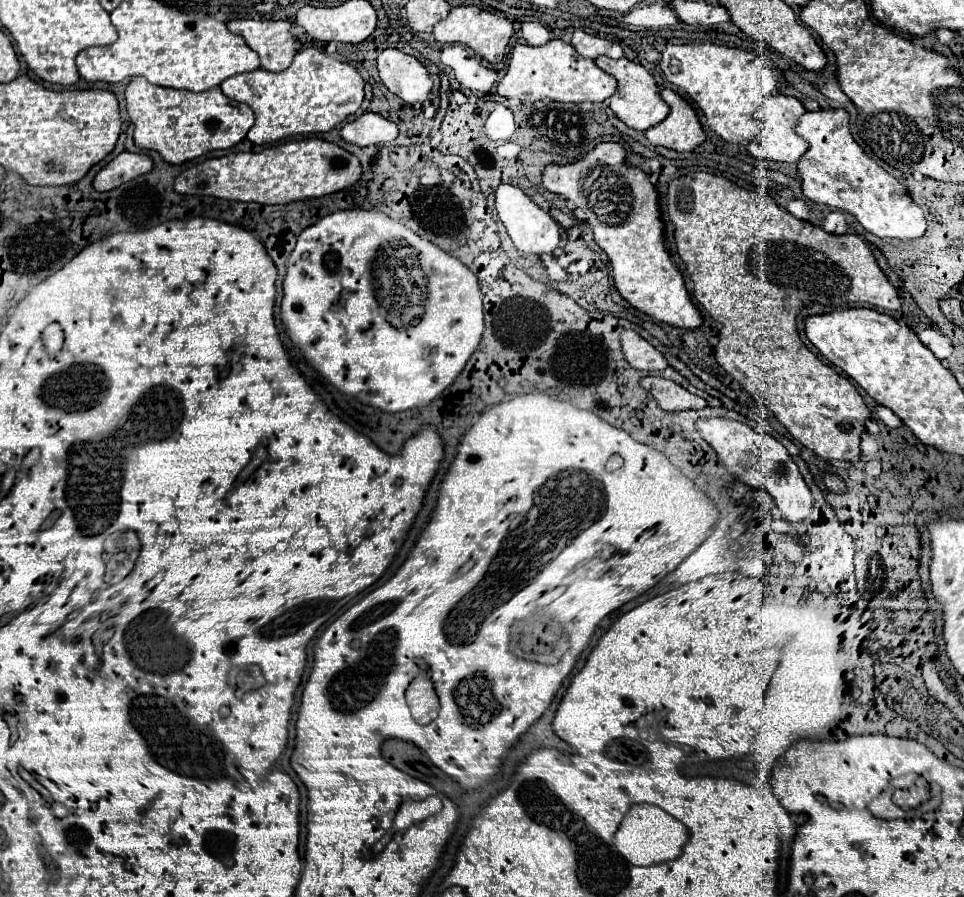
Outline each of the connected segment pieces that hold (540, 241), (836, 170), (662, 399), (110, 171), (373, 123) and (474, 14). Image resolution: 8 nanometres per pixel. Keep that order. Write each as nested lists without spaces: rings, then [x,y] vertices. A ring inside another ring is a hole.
[[[499,185],[495,189],[495,207],[497,207],[499,219],[503,221],[511,241],[515,243],[515,247],[519,251],[543,255],[543,253],[553,253],[559,247],[559,241],[561,241],[559,225],[549,217],[549,213],[545,213],[541,207],[537,207],[519,187]]]
[[[845,109],[807,111],[795,131],[809,143],[809,151],[797,163],[803,195],[807,199],[855,215],[857,221],[877,237],[917,239],[925,233],[927,223],[921,207],[913,203],[905,185],[879,167],[855,143],[849,129],[849,113]]]
[[[647,375],[641,379],[641,387],[655,397],[655,401],[663,411],[687,411],[687,409],[701,409],[707,405],[705,399],[689,393],[685,387],[663,377]]]
[[[123,151],[95,175],[93,187],[97,191],[111,191],[111,189],[115,189],[115,187],[139,177],[139,175],[149,173],[151,167],[153,167],[153,161],[149,155]]]
[[[363,113],[355,121],[349,121],[341,129],[341,137],[347,143],[369,147],[369,145],[389,145],[397,139],[399,129],[393,121],[379,113]]]
[[[473,5],[453,7],[449,11],[449,15],[443,21],[439,21],[433,29],[435,41],[439,41],[439,43],[463,43],[463,45],[471,47],[479,57],[489,61],[491,65],[499,65],[503,61],[511,35],[513,35],[513,25],[505,17],[483,11],[483,9],[473,7]]]

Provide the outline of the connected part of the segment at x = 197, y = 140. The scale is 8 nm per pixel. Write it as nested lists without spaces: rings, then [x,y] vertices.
[[[133,77],[125,89],[127,113],[135,125],[135,145],[161,153],[167,163],[181,165],[207,151],[229,149],[245,139],[253,125],[253,109],[235,103],[219,87],[193,93],[177,91],[149,83],[145,77]]]

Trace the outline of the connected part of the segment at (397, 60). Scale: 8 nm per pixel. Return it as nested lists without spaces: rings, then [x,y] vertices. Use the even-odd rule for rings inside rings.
[[[385,49],[377,57],[377,69],[383,85],[405,103],[423,103],[433,87],[425,65],[399,49]]]

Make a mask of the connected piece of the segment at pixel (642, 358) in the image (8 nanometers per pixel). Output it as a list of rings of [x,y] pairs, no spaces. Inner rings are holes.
[[[623,331],[621,345],[629,365],[639,371],[661,371],[667,367],[667,359],[635,331]]]

